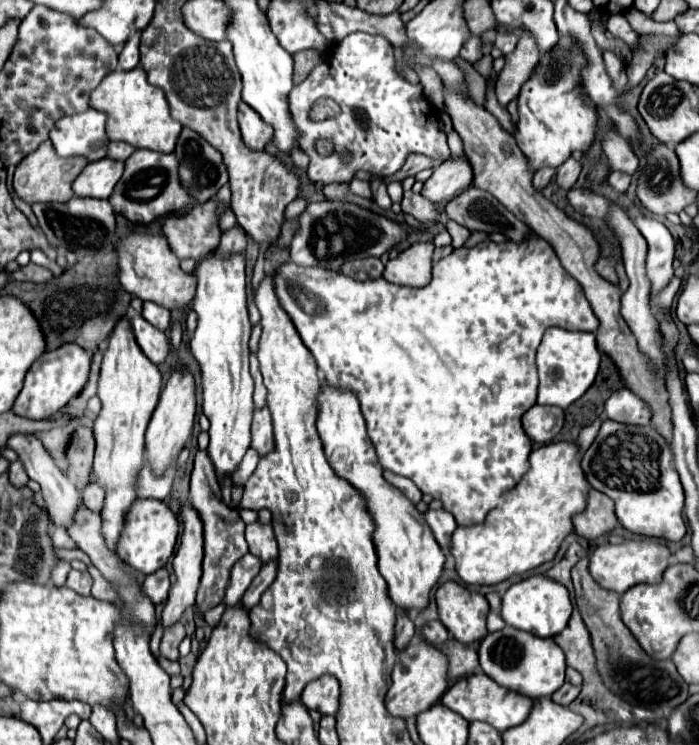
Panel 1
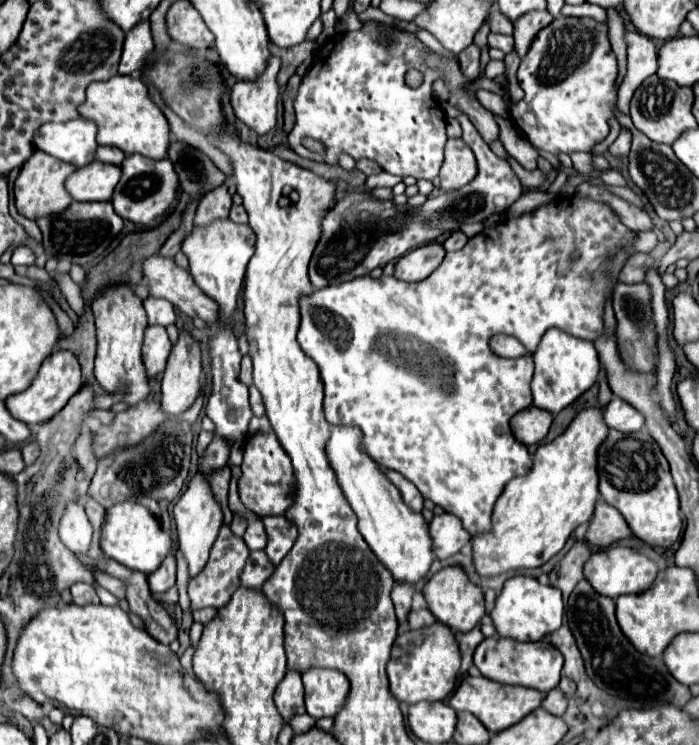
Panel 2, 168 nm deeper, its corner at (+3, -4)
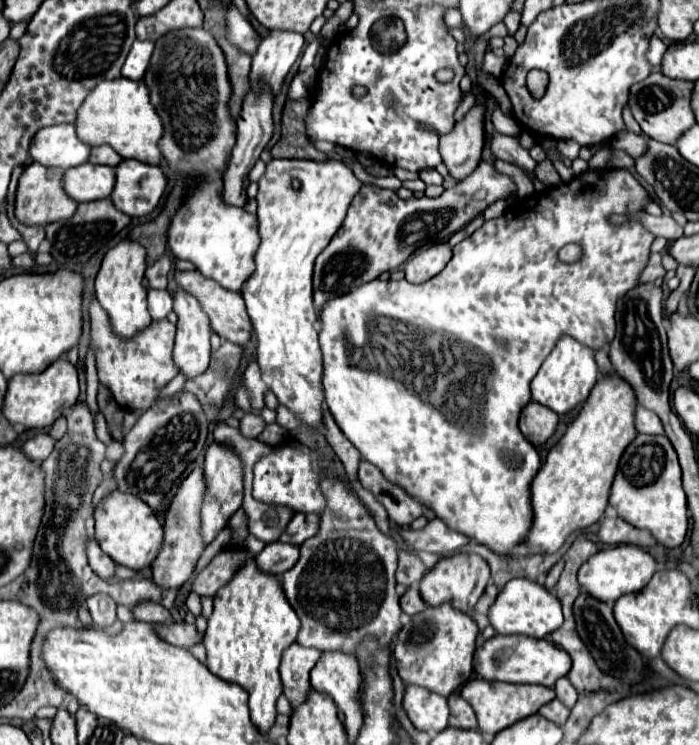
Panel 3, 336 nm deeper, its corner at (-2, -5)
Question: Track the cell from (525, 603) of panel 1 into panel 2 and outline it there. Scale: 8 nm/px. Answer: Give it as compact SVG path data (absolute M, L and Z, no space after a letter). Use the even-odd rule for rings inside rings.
M512 577L504 583L496 605L490 613L494 627L500 637L512 637L516 641L540 641L548 633L556 631L562 625L564 615L564 603L560 589L552 585L542 585L534 577Z

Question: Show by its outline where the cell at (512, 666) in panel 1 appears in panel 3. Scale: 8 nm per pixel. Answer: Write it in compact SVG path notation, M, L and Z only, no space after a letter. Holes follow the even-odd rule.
M493 636L475 652L475 672L485 680L513 682L513 684L541 684L551 688L559 678L571 670L569 654L555 642L527 636Z

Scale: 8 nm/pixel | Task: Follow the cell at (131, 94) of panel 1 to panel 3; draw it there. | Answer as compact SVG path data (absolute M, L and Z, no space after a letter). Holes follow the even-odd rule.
M129 78L103 80L93 88L77 112L77 136L91 146L109 144L123 158L135 158L147 164L159 164L163 160L159 140L163 138L163 122L157 116L155 106L149 100L149 88L145 82Z

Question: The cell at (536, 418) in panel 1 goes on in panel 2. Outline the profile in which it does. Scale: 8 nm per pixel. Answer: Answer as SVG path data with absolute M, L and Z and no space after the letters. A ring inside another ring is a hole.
M530 405L528 409L524 409L516 417L512 417L510 429L518 441L522 441L526 445L534 445L546 437L548 429L552 425L552 419L554 417L550 411Z

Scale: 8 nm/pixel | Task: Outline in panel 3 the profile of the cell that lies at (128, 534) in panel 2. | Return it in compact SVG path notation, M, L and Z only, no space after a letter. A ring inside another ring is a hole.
M111 492L95 508L95 536L99 546L121 566L143 570L153 564L163 542L163 526L157 514L137 496L125 496L123 492Z

